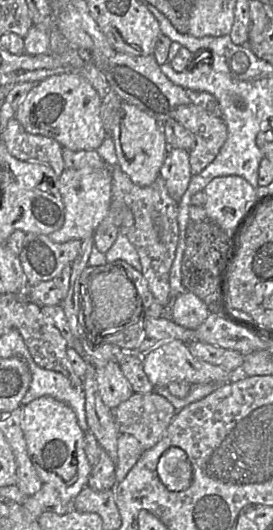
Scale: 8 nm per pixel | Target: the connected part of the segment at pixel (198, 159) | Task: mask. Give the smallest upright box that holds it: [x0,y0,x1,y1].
[173,104,226,174]

